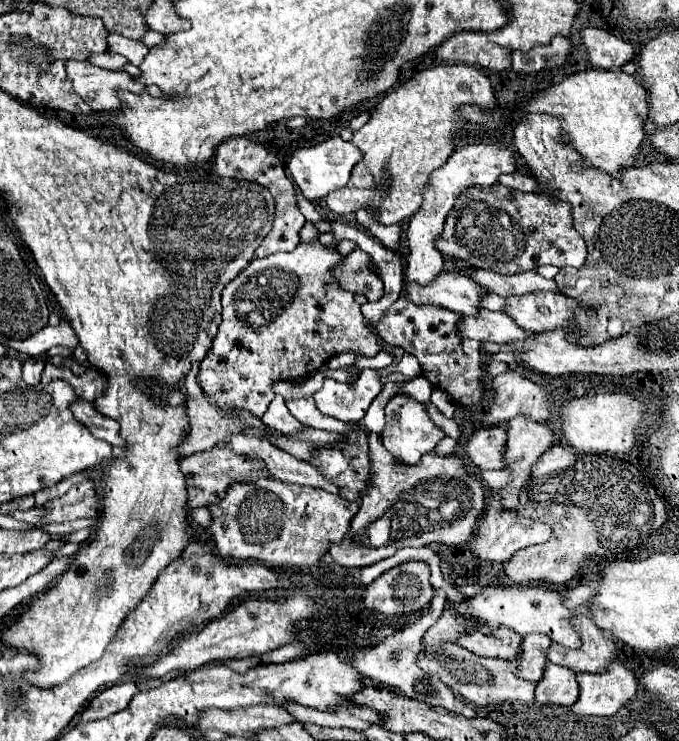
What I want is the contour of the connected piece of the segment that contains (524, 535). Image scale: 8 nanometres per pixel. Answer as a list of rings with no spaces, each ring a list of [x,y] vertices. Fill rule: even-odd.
[[[491,493],[491,497],[487,499],[487,505],[485,505],[485,513],[483,513],[483,517],[479,521],[477,537],[471,541],[471,551],[483,561],[503,563],[503,561],[509,561],[519,549],[525,549],[525,547],[535,545],[535,543],[549,541],[551,533],[553,533],[553,529],[549,527],[549,523],[539,521],[539,519],[521,517],[513,509],[503,509],[499,497]]]

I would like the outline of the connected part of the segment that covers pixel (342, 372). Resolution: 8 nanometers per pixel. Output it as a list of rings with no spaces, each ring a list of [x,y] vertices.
[[[323,365],[319,371],[326,372],[327,377],[339,382],[349,382],[357,377],[357,372],[352,367],[331,370],[326,365]]]

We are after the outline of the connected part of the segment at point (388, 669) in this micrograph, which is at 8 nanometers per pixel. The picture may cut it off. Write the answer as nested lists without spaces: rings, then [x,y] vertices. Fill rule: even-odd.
[[[435,589],[435,595],[433,595],[433,601],[429,605],[429,611],[425,615],[419,617],[419,621],[415,621],[413,625],[405,627],[401,633],[395,633],[393,637],[387,637],[383,639],[379,645],[375,645],[373,649],[361,649],[361,657],[357,657],[357,665],[361,669],[361,673],[365,673],[367,677],[387,685],[387,687],[395,687],[399,689],[399,693],[415,699],[415,701],[425,701],[433,707],[445,707],[449,709],[451,713],[455,715],[463,715],[463,717],[475,717],[475,711],[471,705],[467,705],[465,701],[461,701],[457,695],[453,695],[453,691],[443,683],[439,681],[439,677],[429,677],[427,673],[423,673],[419,667],[417,667],[417,641],[421,639],[421,633],[425,633],[425,629],[429,629],[429,623],[433,625],[433,621],[437,619],[437,615],[441,615],[441,609],[445,605],[445,591],[443,589]],[[399,651],[401,655],[397,659],[391,659],[391,655]]]

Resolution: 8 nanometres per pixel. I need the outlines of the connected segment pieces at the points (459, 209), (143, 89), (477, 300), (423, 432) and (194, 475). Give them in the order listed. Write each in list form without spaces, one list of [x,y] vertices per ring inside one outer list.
[[[505,185],[465,189],[445,219],[445,229],[437,239],[437,249],[451,257],[471,261],[475,267],[497,273],[521,273],[539,265],[581,267],[587,245],[573,227],[571,205],[555,201],[549,193],[523,193]]]
[[[69,61],[65,63],[65,67],[69,79],[73,79],[75,93],[81,95],[81,99],[97,111],[123,111],[127,103],[117,97],[119,89],[133,91],[135,95],[149,93],[151,97],[165,99],[165,93],[157,85],[143,85],[137,79],[133,79],[127,71],[107,71],[77,61]]]
[[[441,273],[433,285],[421,289],[419,285],[409,285],[409,299],[413,303],[431,303],[431,305],[445,305],[447,309],[459,311],[463,315],[477,317],[481,309],[481,301],[487,295],[487,289],[479,283],[471,281],[469,277],[455,275],[455,273]]]
[[[405,395],[391,397],[385,407],[385,415],[387,415],[387,423],[385,423],[385,429],[381,431],[383,445],[393,457],[397,457],[399,461],[403,461],[407,465],[417,465],[421,461],[421,457],[425,453],[433,451],[445,437],[445,433],[431,421],[425,405],[417,403],[411,397],[405,397]]]
[[[213,447],[209,451],[201,451],[201,453],[181,459],[179,469],[185,475],[185,481],[189,485],[187,503],[191,509],[205,507],[213,501],[221,501],[227,485],[233,481],[253,481],[255,483],[259,477],[267,477],[267,469],[265,469],[265,465],[261,465],[261,461],[257,461],[257,457],[237,457],[229,449],[219,449],[219,447]]]

